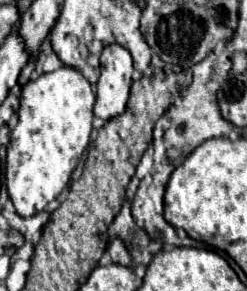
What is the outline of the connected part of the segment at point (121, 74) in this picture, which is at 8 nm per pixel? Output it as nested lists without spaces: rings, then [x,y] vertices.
[[[106,46],[100,56],[100,78],[94,114],[102,120],[120,116],[126,110],[132,84],[132,56],[122,46]]]

